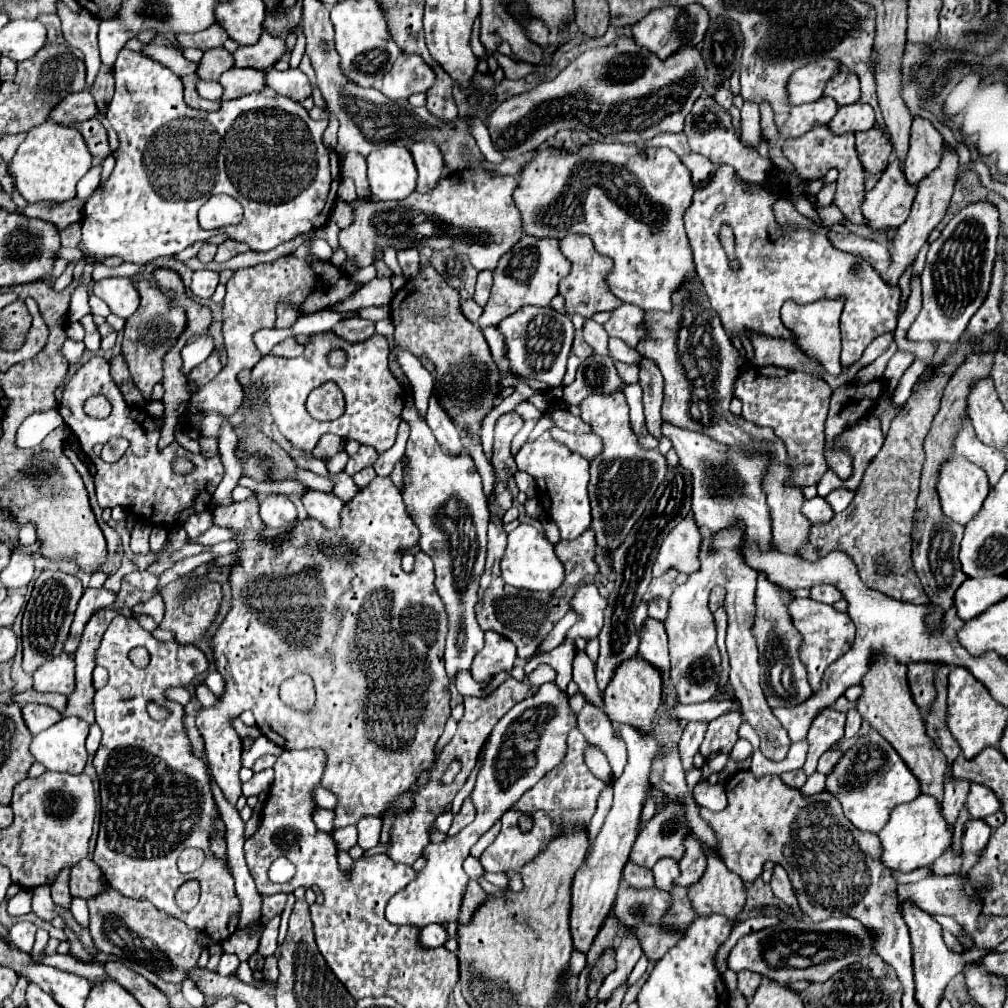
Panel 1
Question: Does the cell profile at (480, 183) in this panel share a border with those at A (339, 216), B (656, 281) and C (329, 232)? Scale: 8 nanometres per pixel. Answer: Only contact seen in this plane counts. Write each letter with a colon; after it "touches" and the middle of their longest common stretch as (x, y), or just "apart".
A: touches (353, 218)
B: touches (516, 206)
C: touches (337, 238)

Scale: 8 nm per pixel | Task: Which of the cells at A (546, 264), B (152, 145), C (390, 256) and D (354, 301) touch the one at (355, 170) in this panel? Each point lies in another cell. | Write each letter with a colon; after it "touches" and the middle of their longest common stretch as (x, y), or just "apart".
A: apart
B: touches (340, 168)
C: apart
D: apart

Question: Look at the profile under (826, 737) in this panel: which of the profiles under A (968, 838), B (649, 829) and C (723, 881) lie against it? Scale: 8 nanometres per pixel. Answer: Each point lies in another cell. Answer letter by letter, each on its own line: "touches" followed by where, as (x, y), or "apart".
A: apart
B: apart
C: apart

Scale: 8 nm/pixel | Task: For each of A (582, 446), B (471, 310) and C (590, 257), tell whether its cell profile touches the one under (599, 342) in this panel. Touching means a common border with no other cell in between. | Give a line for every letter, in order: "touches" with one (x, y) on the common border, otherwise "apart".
A: apart
B: apart
C: touches (584, 323)

